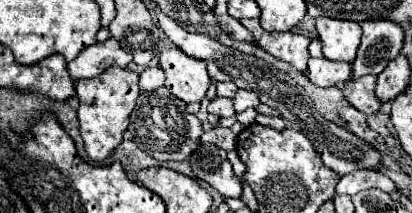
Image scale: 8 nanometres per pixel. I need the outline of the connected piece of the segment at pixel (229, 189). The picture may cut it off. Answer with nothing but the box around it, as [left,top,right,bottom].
[189,143,243,197]

